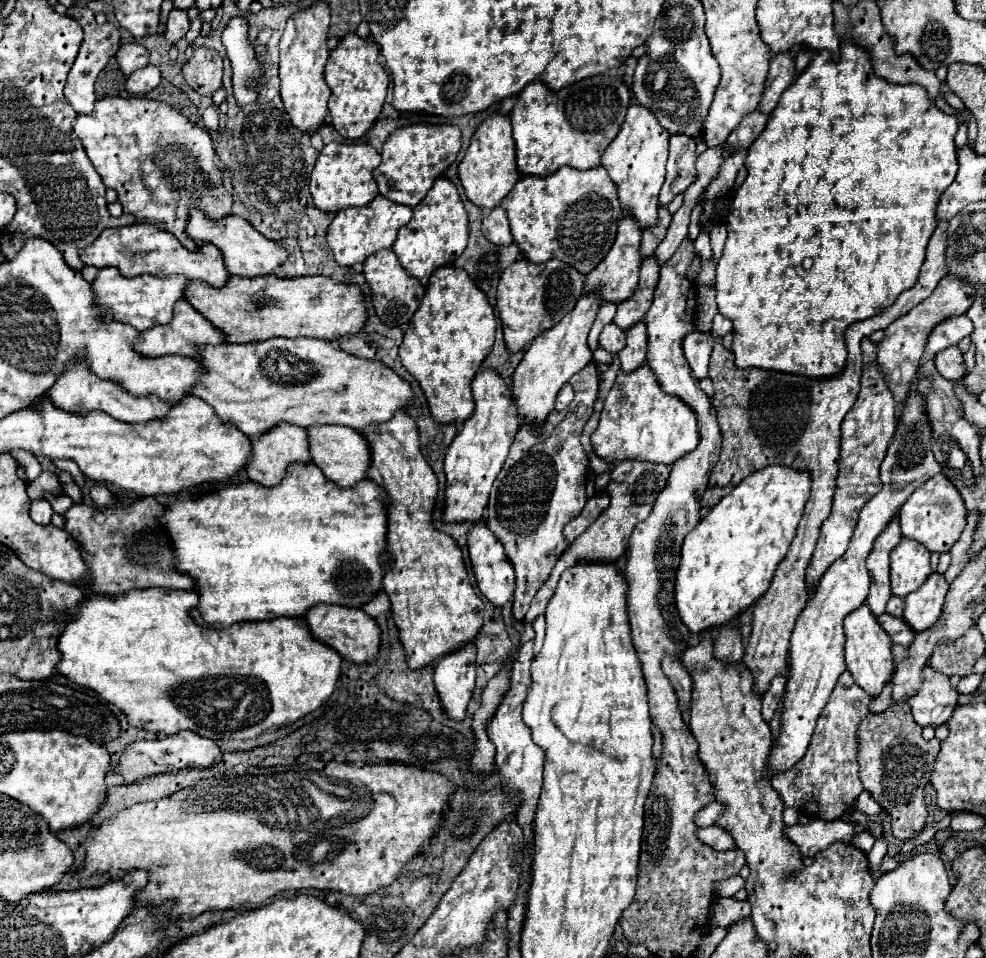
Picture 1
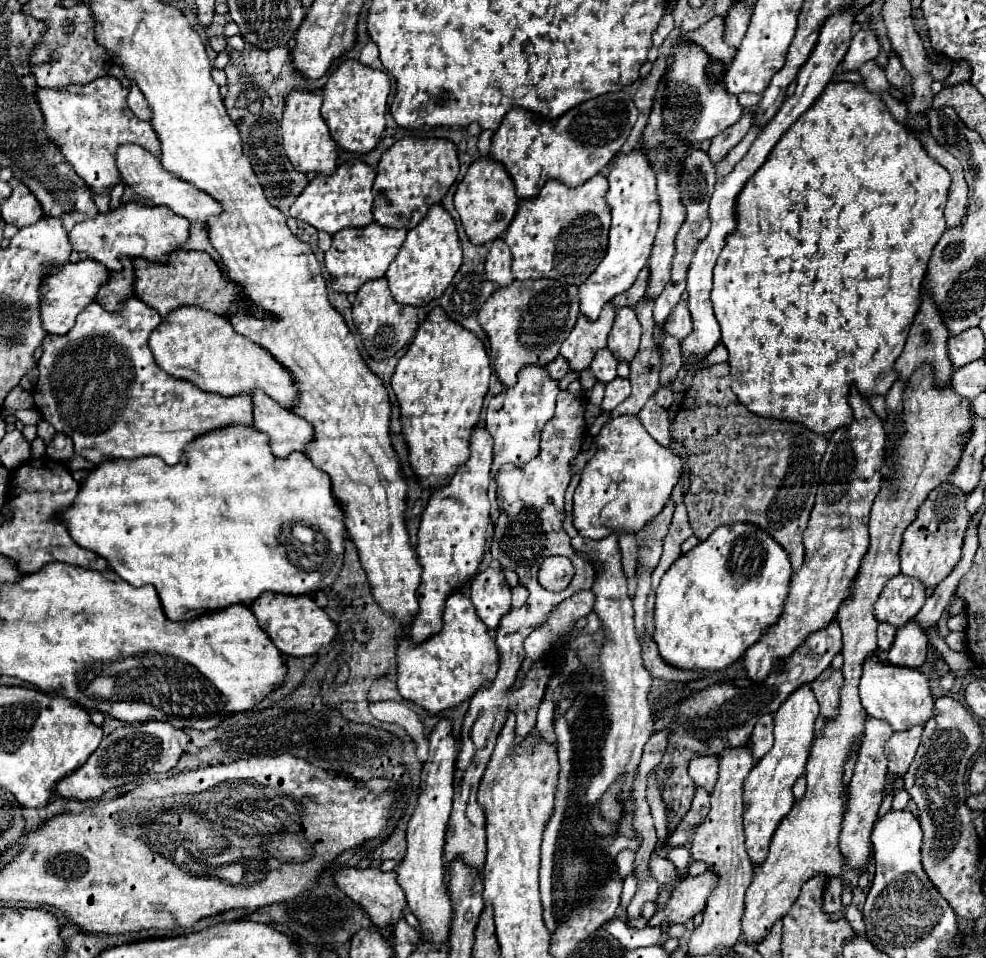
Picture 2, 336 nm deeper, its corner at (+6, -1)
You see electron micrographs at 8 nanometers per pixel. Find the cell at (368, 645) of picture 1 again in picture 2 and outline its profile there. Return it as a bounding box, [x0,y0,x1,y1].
[252,595,338,657]

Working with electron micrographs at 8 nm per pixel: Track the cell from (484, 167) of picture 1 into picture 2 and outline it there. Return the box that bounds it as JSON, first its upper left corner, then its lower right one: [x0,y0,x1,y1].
[454,155,518,245]

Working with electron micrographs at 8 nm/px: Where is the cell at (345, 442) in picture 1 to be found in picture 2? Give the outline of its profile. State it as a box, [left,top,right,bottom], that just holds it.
[252,391,314,457]

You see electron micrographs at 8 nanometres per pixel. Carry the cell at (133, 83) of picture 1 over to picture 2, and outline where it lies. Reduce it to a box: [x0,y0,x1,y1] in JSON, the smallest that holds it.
[128,83,150,121]

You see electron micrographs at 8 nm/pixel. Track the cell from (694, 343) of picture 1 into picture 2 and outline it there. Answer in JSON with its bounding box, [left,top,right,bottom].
[664,301,692,341]

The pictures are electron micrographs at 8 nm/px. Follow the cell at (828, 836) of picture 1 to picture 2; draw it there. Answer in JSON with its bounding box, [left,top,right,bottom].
[648,869,718,925]

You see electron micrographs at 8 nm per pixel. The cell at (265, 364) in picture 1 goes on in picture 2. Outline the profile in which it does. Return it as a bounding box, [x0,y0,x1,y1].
[148,307,298,409]

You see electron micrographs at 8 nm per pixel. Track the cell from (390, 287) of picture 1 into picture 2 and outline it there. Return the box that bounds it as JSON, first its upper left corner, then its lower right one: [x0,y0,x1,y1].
[352,279,418,359]

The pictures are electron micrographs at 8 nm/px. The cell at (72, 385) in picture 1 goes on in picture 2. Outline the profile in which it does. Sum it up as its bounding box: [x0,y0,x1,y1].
[34,297,254,465]

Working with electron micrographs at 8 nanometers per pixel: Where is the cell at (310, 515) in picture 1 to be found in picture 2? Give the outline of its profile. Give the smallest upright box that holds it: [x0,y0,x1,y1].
[62,425,346,621]

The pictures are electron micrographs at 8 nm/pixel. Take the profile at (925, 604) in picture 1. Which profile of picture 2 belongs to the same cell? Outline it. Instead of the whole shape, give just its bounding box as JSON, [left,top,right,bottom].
[886,621,928,667]

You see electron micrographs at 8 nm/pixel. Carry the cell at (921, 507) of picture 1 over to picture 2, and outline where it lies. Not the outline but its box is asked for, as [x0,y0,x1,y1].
[900,481,970,587]

